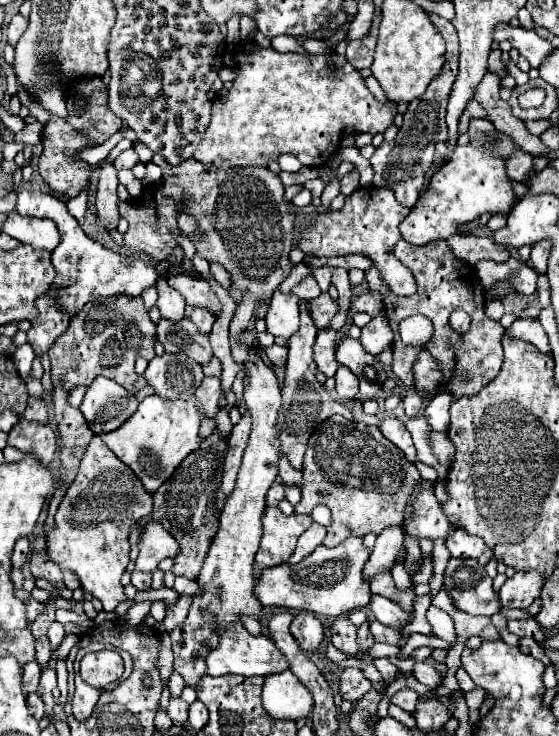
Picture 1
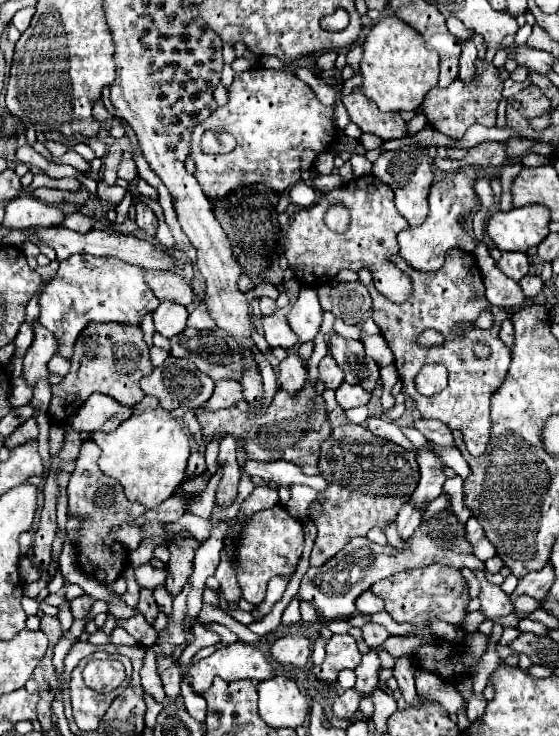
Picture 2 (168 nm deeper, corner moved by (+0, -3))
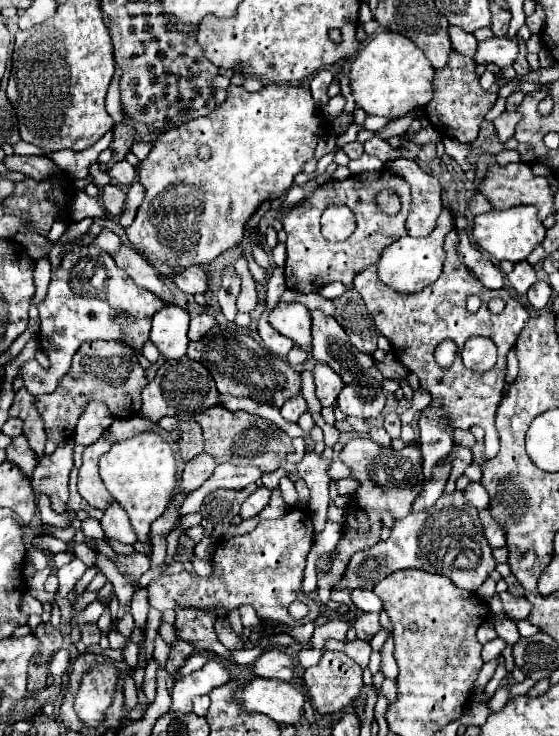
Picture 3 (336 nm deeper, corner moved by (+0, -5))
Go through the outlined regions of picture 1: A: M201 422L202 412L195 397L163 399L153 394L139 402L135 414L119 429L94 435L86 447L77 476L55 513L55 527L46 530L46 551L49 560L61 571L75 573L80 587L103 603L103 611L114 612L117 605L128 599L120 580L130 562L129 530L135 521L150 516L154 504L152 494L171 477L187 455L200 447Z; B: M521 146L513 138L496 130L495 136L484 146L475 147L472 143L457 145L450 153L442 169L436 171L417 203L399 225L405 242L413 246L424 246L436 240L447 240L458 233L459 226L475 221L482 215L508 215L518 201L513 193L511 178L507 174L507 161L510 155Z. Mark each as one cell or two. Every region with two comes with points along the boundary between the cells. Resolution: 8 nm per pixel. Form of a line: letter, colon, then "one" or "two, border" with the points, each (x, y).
A: two, border (97, 436), (133, 472), (151, 494)
B: one

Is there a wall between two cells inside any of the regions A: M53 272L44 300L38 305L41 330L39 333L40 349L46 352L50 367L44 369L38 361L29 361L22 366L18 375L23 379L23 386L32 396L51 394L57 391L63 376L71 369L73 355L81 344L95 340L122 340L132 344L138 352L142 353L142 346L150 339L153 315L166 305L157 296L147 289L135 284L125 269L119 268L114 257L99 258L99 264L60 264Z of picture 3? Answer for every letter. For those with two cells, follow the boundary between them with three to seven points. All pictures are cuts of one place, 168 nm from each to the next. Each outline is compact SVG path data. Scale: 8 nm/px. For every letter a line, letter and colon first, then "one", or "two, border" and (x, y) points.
A: one

